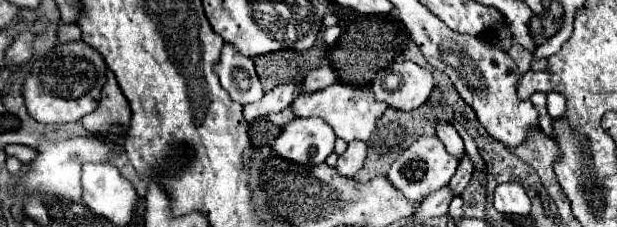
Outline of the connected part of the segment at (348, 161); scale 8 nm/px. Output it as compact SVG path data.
M349 142L347 150L339 156L337 160L337 172L341 176L355 176L365 162L365 154L367 154L367 144L365 142Z

